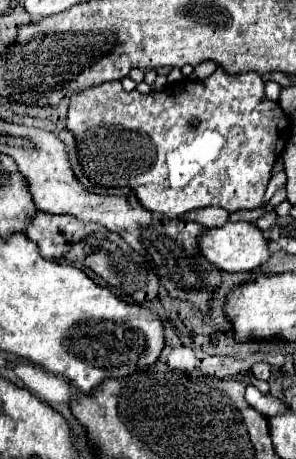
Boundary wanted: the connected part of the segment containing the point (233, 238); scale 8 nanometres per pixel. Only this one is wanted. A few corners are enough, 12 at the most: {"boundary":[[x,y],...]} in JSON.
{"boundary":[[250,222],[204,230],[200,250],[224,272],[252,272],[272,258]]}

